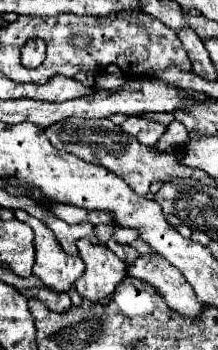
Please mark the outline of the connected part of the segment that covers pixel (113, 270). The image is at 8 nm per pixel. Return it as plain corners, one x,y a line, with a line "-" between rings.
85,238
77,242
77,248
79,256
85,262
85,274
75,284
79,296
87,298
89,302
99,302
113,294
117,284
127,276
127,264
117,258
107,246
95,246

